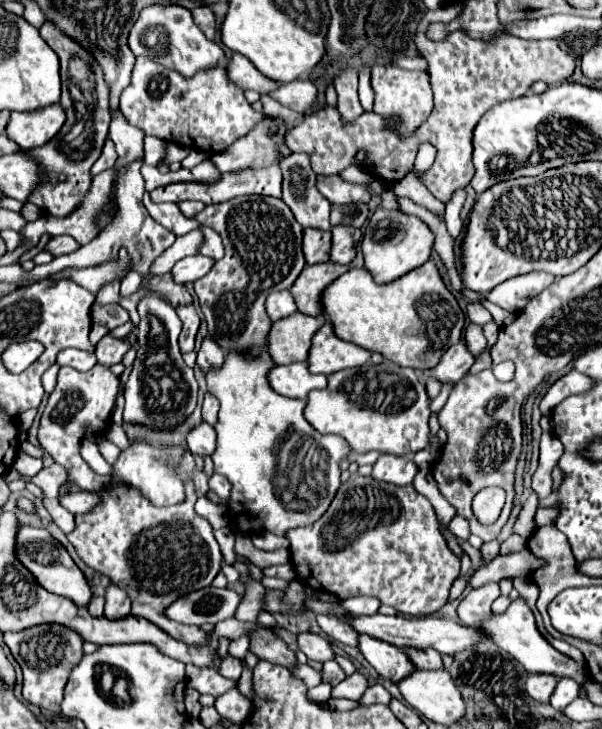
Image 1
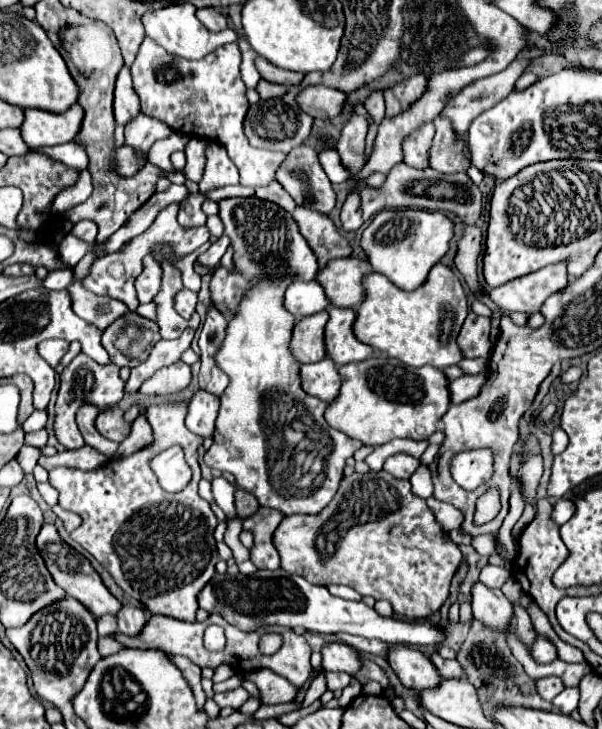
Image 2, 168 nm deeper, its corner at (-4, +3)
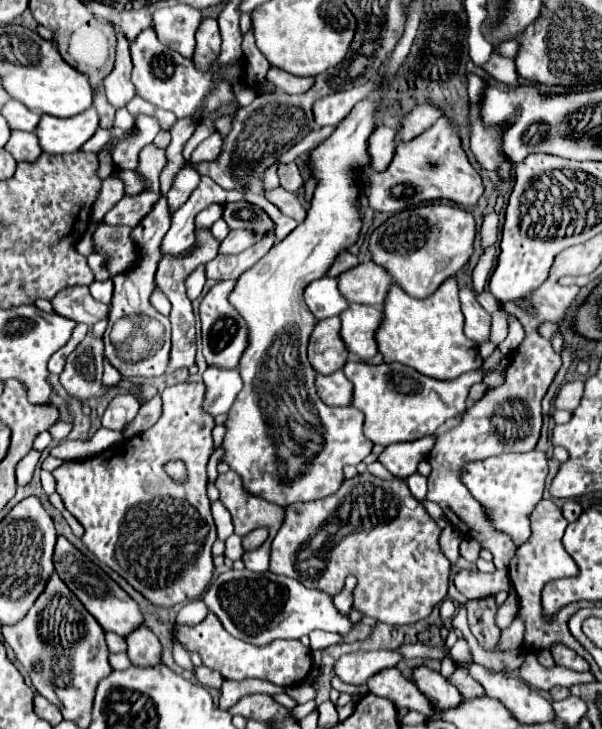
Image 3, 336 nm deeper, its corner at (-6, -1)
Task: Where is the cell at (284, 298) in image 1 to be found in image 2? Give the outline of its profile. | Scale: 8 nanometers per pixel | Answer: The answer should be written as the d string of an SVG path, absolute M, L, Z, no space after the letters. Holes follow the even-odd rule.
M316 279L294 281L292 287L286 289L284 305L288 307L288 311L292 315L296 315L300 319L300 317L324 311L330 305L330 299L326 299L326 293Z

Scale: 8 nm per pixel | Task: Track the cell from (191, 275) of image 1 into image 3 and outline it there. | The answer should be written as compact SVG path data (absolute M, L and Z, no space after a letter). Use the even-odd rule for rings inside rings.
M236 229L236 231L230 231L228 237L220 243L220 253L232 255L232 253L240 253L252 245L254 245L254 235L250 235L250 231Z

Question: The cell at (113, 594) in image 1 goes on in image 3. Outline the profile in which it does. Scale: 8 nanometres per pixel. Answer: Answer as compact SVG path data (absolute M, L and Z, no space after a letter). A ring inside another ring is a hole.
M146 625L134 629L130 637L126 637L126 643L128 643L128 657L134 665L150 667L154 663L160 663L160 651L162 651L160 641Z

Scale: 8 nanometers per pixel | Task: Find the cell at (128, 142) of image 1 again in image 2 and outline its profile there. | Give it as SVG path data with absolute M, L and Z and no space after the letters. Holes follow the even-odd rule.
M122 67L120 75L116 77L116 89L114 89L114 117L116 123L126 125L134 115L140 111L140 101L136 99L136 91L132 87L130 69Z

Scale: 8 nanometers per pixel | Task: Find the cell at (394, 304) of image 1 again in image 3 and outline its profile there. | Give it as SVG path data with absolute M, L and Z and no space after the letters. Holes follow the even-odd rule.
M456 277L446 279L426 299L414 299L394 283L388 289L382 309L382 323L376 331L378 351L384 355L386 363L398 361L434 379L456 379L466 371L480 369L482 365L476 345L466 339L462 325L464 317L460 311Z

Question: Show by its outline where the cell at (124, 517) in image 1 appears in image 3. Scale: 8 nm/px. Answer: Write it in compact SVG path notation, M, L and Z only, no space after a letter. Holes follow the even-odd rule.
M204 383L172 385L162 391L162 417L154 427L132 439L120 441L108 451L86 461L64 463L52 473L64 507L82 523L86 531L82 543L88 551L124 577L152 605L164 609L198 599L206 591L214 571L210 549L216 541L216 525L206 497L206 463L212 455L214 419L200 409L202 399ZM170 459L182 459L190 465L190 479L184 485L174 483L162 471L162 465Z

